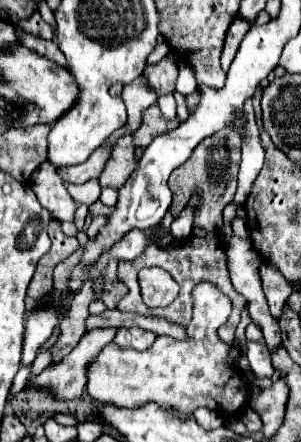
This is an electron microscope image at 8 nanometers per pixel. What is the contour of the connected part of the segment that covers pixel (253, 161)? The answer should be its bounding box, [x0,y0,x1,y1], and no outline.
[233,101,265,205]

